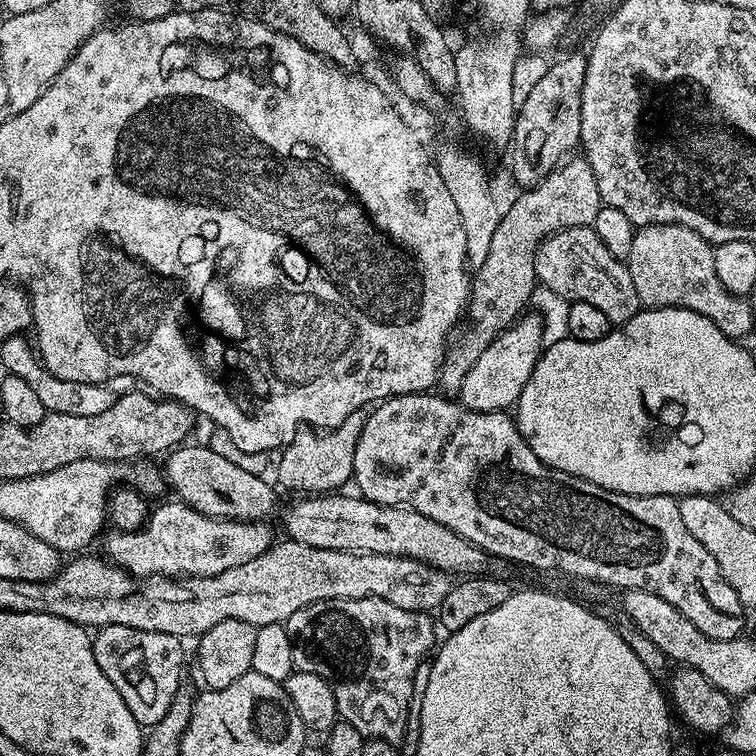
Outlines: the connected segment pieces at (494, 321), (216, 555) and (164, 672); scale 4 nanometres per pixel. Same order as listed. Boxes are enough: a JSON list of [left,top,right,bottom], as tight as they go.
[[438,154,602,393],[107,503,274,578],[92,624,184,726]]

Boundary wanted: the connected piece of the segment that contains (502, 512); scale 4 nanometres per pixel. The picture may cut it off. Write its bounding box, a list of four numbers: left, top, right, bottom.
[352,392,744,640]

